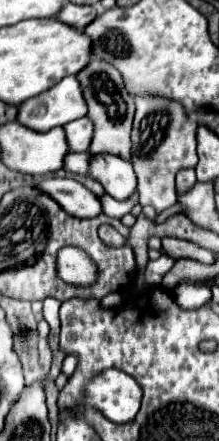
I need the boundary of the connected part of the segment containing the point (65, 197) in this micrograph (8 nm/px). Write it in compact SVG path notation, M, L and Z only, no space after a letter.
M52 178L40 182L38 188L54 196L54 200L58 200L58 204L62 204L62 208L76 218L96 218L102 214L100 198L76 180Z

